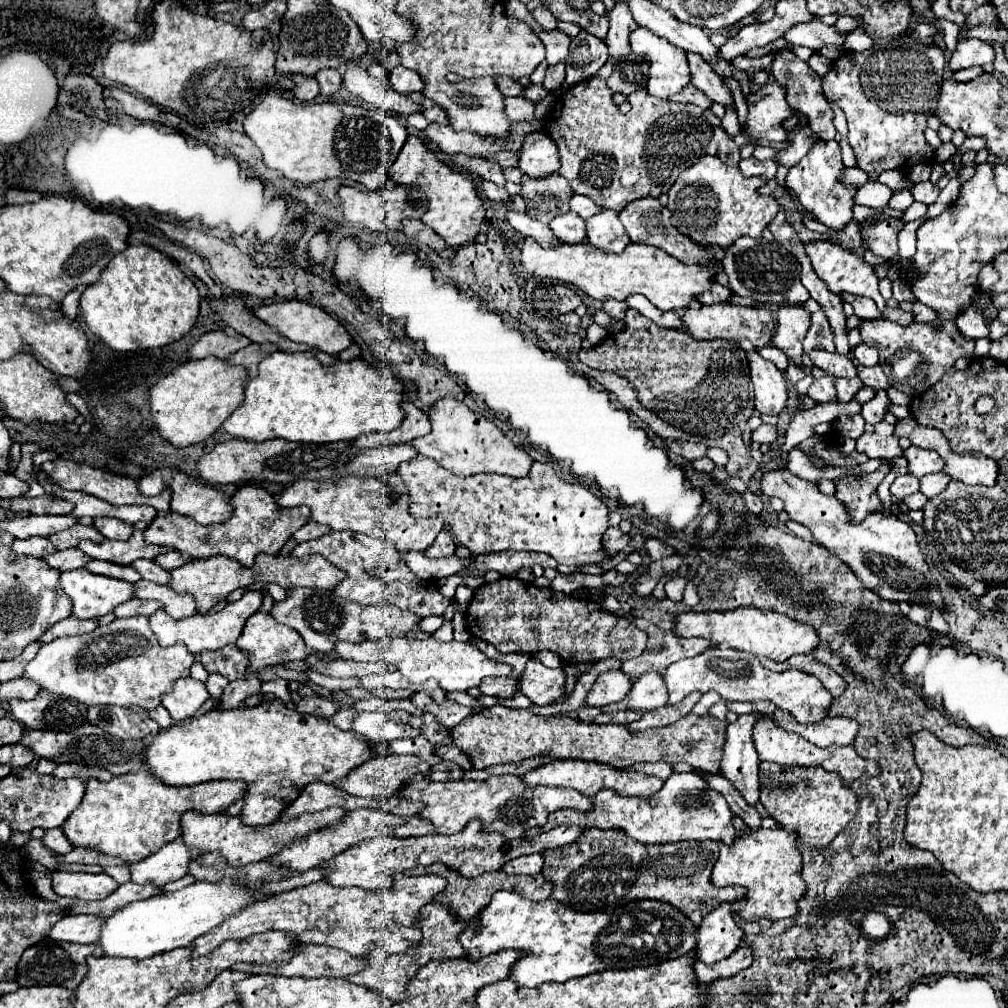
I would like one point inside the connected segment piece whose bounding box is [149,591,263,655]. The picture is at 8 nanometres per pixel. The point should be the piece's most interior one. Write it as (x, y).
(200, 633)

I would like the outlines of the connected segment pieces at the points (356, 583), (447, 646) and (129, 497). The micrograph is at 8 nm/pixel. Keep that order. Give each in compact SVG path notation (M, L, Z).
M341 531L341 533L329 533L323 535L321 539L315 541L305 541L299 543L293 551L291 557L303 559L305 555L323 555L329 563L345 571L345 579L333 589L337 597L343 597L347 601L359 603L363 607L367 605L377 605L383 601L389 601L391 605L397 605L401 609L417 613L417 617L429 617L429 615L443 615L445 609L449 607L449 599L443 597L437 589L435 581L421 581L417 579L405 565L403 565L403 553L395 551L395 545L387 539L373 539L363 533L353 533L353 531Z
M379 639L379 641L363 641L363 643L335 643L333 651L339 659L345 661L385 661L387 665L395 665L403 677L411 683L421 685L427 679L435 679L441 689L445 691L467 691L477 687L485 677L501 677L511 675L511 667L489 659L483 651L479 651L473 643L459 643L459 641L419 641L419 639Z
M55 459L55 461L45 461L41 465L41 469L57 483L61 485L63 489L69 489L69 491L83 491L83 493L89 493L89 495L95 495L107 503L113 503L113 505L149 505L153 507L155 511L159 513L169 513L169 499L171 499L171 491L165 489L161 495L157 497L145 497L137 491L137 481L131 479L131 477L125 477L125 475L115 475L115 473L109 473L109 471L103 471L103 469L95 469L95 467L89 467L85 463L75 463L75 461L67 461L67 459Z

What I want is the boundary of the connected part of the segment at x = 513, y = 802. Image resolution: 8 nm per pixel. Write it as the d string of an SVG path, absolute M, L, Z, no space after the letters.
M416 775L410 782L414 785L414 797L411 801L421 801L425 807L417 813L433 823L435 833L439 835L451 835L461 831L471 819L479 819L485 833L501 833L507 839L521 837L527 829L545 825L547 815L565 807L571 807L575 811L589 811L593 807L591 799L581 795L575 789L563 789L563 787L527 787L519 777L515 775L501 775L501 777L489 777L487 781L445 781L435 783L429 779L423 779L422 775Z

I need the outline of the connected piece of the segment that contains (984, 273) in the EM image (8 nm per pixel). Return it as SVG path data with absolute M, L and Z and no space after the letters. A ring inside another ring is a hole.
M985 265L985 267L981 269L981 273L979 273L979 289L987 293L997 279L999 279L999 273L997 273L991 265Z

